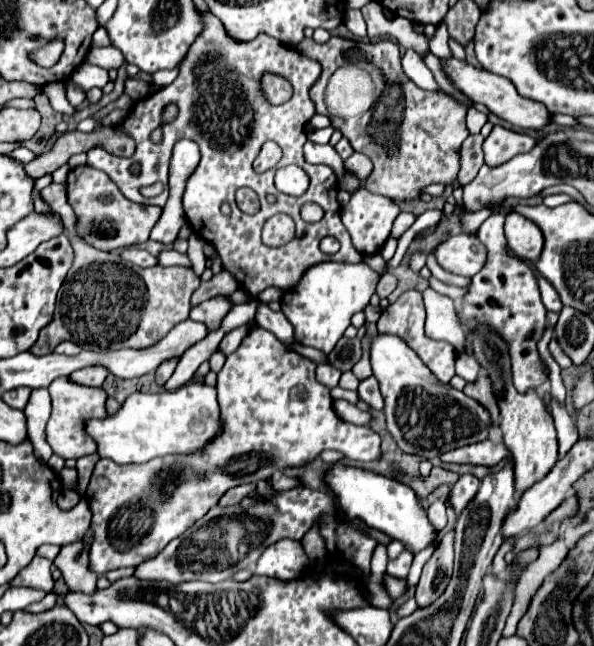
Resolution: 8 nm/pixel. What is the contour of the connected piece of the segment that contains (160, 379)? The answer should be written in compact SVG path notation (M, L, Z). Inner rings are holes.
M170 358L170 360L164 360L158 368L156 368L156 384L158 386L164 386L166 384L166 380L172 376L172 372L176 370L176 366L178 366L178 358Z

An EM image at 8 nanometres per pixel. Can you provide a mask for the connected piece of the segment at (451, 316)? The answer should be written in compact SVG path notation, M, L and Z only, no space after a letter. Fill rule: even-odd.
M428 288L422 292L426 304L426 332L436 340L450 342L458 352L464 352L464 332L460 332L460 324L456 320L456 308L452 298L438 294Z

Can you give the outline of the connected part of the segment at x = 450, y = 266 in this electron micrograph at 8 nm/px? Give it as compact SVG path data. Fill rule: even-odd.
M456 234L448 240L440 242L432 254L436 256L438 264L454 274L460 276L474 276L486 262L486 252L480 240L472 234Z

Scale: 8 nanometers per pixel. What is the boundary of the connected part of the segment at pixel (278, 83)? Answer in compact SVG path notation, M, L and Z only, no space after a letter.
M264 76L264 92L268 94L268 98L270 98L270 102L272 104L282 104L282 102L286 102L286 100L290 100L290 96L292 96L292 86L290 84L286 84L286 80L284 78L280 78L280 76Z

